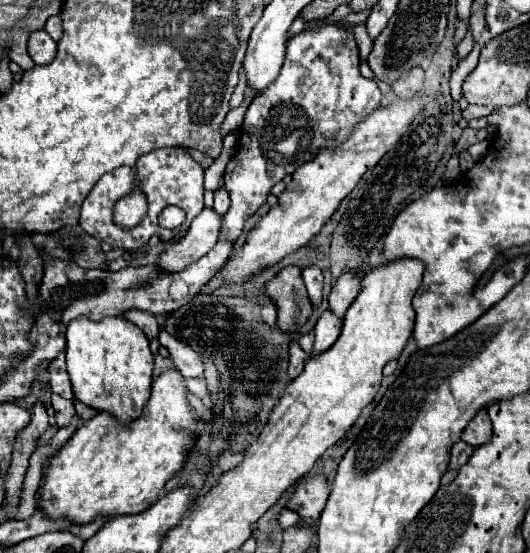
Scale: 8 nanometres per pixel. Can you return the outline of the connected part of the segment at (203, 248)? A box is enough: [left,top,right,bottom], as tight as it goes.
[156,209,222,273]

